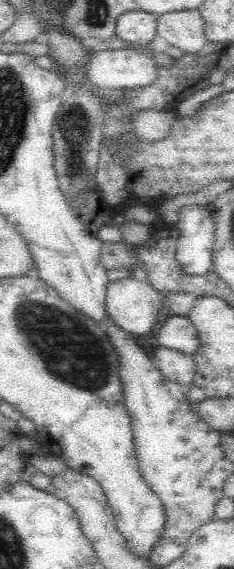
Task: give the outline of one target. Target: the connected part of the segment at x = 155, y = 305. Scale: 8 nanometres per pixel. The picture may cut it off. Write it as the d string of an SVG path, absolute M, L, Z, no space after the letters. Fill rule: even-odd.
M140 276L109 282L106 306L110 316L135 336L148 333L156 324L163 296Z

